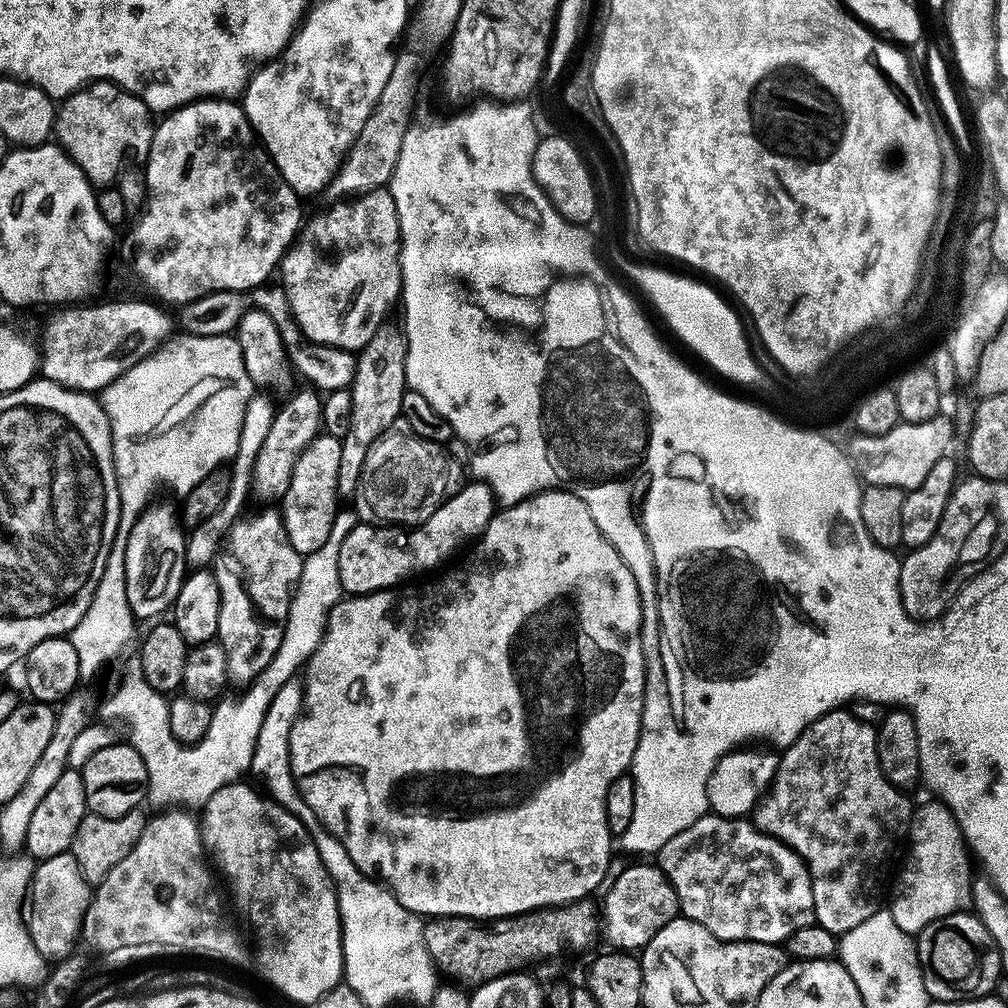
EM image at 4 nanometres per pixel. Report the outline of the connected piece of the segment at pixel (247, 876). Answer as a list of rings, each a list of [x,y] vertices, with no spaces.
[[[244,782],[227,784],[224,788],[217,790],[202,806],[204,817],[201,815],[198,820],[200,838],[211,863],[213,865],[216,863],[220,867],[220,872],[224,875],[224,880],[228,883],[233,898],[236,899],[236,908],[244,915],[244,920],[248,923],[253,938],[256,939],[256,964],[260,967],[261,974],[282,995],[289,996],[294,1003],[315,1005],[328,991],[341,983],[344,975],[344,939],[340,933],[340,911],[338,910],[336,887],[332,885],[332,879],[326,866],[322,866],[322,858],[318,858],[318,846],[314,846],[310,834],[306,834],[306,826],[302,826],[302,822],[298,822],[298,818],[294,818],[294,814],[290,814],[290,810],[286,810],[267,795],[257,792],[252,788],[247,788]]]

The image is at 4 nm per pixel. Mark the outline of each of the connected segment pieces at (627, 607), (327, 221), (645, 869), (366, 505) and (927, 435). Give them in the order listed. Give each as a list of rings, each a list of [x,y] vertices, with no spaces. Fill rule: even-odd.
[[[553,490],[553,491],[550,491],[550,492],[538,492],[538,493],[536,493],[536,495],[535,495],[535,496],[533,496],[533,497],[531,497],[531,498],[529,498],[529,499],[526,499],[526,500],[520,500],[520,501],[518,501],[518,502],[517,502],[517,503],[516,503],[516,504],[510,504],[510,505],[507,505],[507,506],[504,506],[504,507],[501,507],[501,508],[500,508],[500,509],[499,509],[499,511],[497,511],[497,512],[496,512],[496,513],[495,513],[495,514],[493,514],[493,516],[492,516],[492,517],[491,517],[491,518],[490,518],[490,522],[489,522],[489,523],[488,523],[488,525],[487,525],[487,526],[486,526],[486,527],[484,527],[484,530],[483,530],[483,532],[481,532],[481,533],[480,533],[480,535],[479,535],[479,537],[478,537],[478,539],[477,539],[477,540],[476,540],[476,541],[475,541],[475,543],[473,543],[473,544],[472,544],[472,545],[471,545],[471,548],[472,548],[472,553],[470,553],[470,554],[469,554],[469,556],[468,556],[468,557],[466,557],[466,558],[465,558],[465,560],[464,560],[464,561],[462,561],[462,562],[461,562],[461,564],[460,564],[460,565],[458,565],[458,566],[457,566],[457,568],[452,568],[452,569],[450,569],[450,570],[449,570],[449,572],[444,572],[444,571],[441,571],[441,572],[440,572],[440,573],[439,573],[439,575],[440,575],[440,574],[441,574],[441,576],[440,576],[440,577],[438,577],[438,578],[437,578],[437,580],[428,580],[428,581],[426,581],[426,582],[425,582],[425,584],[424,584],[424,585],[422,585],[422,586],[421,586],[421,588],[420,588],[420,592],[403,592],[403,590],[402,590],[402,589],[403,589],[403,587],[400,587],[400,586],[397,586],[397,587],[395,587],[395,588],[380,588],[380,589],[378,589],[378,590],[377,590],[377,591],[376,591],[376,592],[365,592],[365,593],[363,593],[363,594],[348,594],[348,595],[345,595],[345,596],[344,596],[344,597],[343,597],[343,598],[341,598],[341,599],[340,599],[340,601],[339,601],[339,602],[338,602],[338,603],[336,603],[336,604],[335,604],[335,605],[334,605],[334,606],[333,606],[333,607],[332,607],[332,612],[331,612],[331,614],[330,614],[330,615],[329,615],[329,616],[328,616],[328,624],[327,624],[327,625],[326,625],[326,627],[325,627],[325,628],[324,628],[324,637],[322,637],[322,639],[320,639],[320,644],[319,644],[319,646],[317,646],[317,648],[316,648],[316,649],[315,649],[315,650],[314,650],[314,652],[313,652],[313,654],[312,654],[312,656],[311,656],[311,658],[309,658],[309,659],[308,659],[308,663],[307,663],[307,665],[306,665],[306,667],[305,667],[305,668],[304,668],[304,669],[303,669],[303,672],[302,672],[302,689],[303,689],[303,700],[302,700],[302,701],[301,701],[301,703],[300,703],[300,712],[299,712],[299,713],[297,713],[297,715],[296,715],[296,720],[295,720],[295,721],[294,721],[294,722],[293,722],[293,726],[292,726],[292,729],[291,729],[291,730],[290,730],[290,734],[289,734],[289,735],[288,735],[288,761],[289,761],[289,762],[290,762],[290,766],[291,766],[291,767],[292,767],[292,777],[294,777],[294,779],[296,779],[296,788],[297,788],[297,789],[298,789],[298,791],[300,791],[300,794],[301,794],[301,796],[302,796],[302,798],[303,798],[303,799],[304,799],[304,801],[305,801],[305,802],[306,802],[306,806],[310,806],[310,810],[314,810],[314,814],[316,814],[316,815],[317,815],[317,816],[318,816],[318,818],[319,818],[319,819],[320,819],[320,821],[322,821],[322,823],[324,823],[324,826],[325,826],[325,828],[326,828],[326,830],[328,830],[328,831],[329,831],[329,832],[330,832],[330,834],[332,834],[332,835],[333,835],[333,836],[334,836],[334,838],[336,838],[336,839],[337,839],[337,840],[338,840],[338,842],[340,842],[340,843],[341,843],[341,844],[342,844],[342,846],[346,846],[346,854],[350,854],[350,862],[354,862],[354,866],[358,866],[358,870],[362,870],[362,874],[366,874],[366,875],[367,875],[367,876],[371,876],[371,877],[376,877],[376,878],[379,878],[379,879],[380,879],[380,880],[381,880],[381,881],[382,881],[382,883],[383,883],[383,885],[384,885],[384,887],[385,887],[385,888],[387,888],[387,889],[388,889],[388,891],[389,891],[389,892],[392,892],[392,893],[394,893],[394,894],[395,894],[395,896],[396,896],[396,897],[397,897],[397,898],[398,898],[398,902],[402,902],[402,906],[406,906],[406,910],[410,910],[410,911],[411,911],[411,912],[415,912],[415,913],[416,913],[416,915],[417,915],[417,916],[419,916],[419,917],[421,917],[421,918],[435,918],[435,917],[437,917],[437,916],[466,916],[466,917],[468,917],[468,919],[469,919],[469,920],[479,920],[479,921],[481,921],[481,922],[495,922],[495,921],[497,921],[497,920],[500,920],[500,919],[501,919],[501,918],[502,918],[502,917],[503,917],[503,916],[517,916],[517,915],[518,915],[518,914],[522,914],[522,913],[523,913],[523,912],[532,912],[532,911],[534,911],[534,910],[535,910],[535,909],[536,909],[536,908],[551,908],[551,907],[553,907],[553,906],[555,906],[555,905],[558,905],[558,904],[567,904],[567,903],[569,903],[569,902],[571,902],[571,901],[574,901],[574,900],[582,900],[582,899],[585,899],[585,898],[588,898],[588,897],[591,897],[591,896],[592,896],[592,895],[593,895],[593,894],[592,894],[592,893],[591,893],[591,892],[592,892],[592,891],[594,891],[594,890],[595,890],[595,888],[596,888],[596,887],[598,887],[598,886],[599,886],[599,884],[600,884],[600,883],[602,883],[602,884],[601,884],[601,885],[603,885],[603,884],[604,884],[604,883],[605,883],[605,880],[604,880],[604,875],[606,875],[606,874],[607,874],[607,872],[608,872],[608,863],[610,863],[610,862],[611,862],[611,860],[612,860],[612,844],[613,844],[613,848],[614,848],[614,837],[613,837],[613,834],[612,834],[612,829],[611,829],[611,828],[609,828],[609,826],[608,826],[608,819],[607,819],[607,818],[606,818],[606,794],[607,794],[607,793],[608,793],[608,791],[609,791],[609,790],[610,790],[610,786],[611,786],[611,785],[612,785],[612,784],[613,784],[613,783],[614,783],[614,781],[615,781],[615,780],[616,780],[616,779],[618,779],[618,778],[619,778],[619,777],[620,777],[620,776],[622,776],[622,775],[625,775],[625,773],[627,773],[627,772],[628,772],[628,771],[629,771],[629,769],[631,769],[631,767],[632,767],[632,759],[633,759],[633,758],[634,758],[634,754],[635,754],[635,753],[636,753],[636,747],[637,747],[637,746],[638,746],[638,742],[639,742],[639,741],[640,741],[640,723],[641,723],[641,722],[642,722],[642,714],[643,714],[643,713],[644,713],[644,698],[645,698],[645,695],[646,695],[646,693],[645,693],[645,691],[644,691],[644,682],[645,682],[645,679],[646,679],[646,653],[645,653],[645,651],[644,651],[644,643],[642,643],[642,641],[640,641],[640,624],[641,624],[641,622],[642,622],[642,621],[644,621],[644,619],[643,619],[643,618],[642,618],[642,606],[641,606],[641,605],[640,605],[640,595],[639,595],[639,594],[638,594],[638,586],[637,586],[637,585],[636,585],[636,583],[635,583],[635,582],[634,582],[634,574],[630,574],[630,566],[626,566],[626,562],[625,562],[625,561],[624,561],[624,560],[623,560],[623,559],[622,559],[622,557],[620,557],[620,555],[619,555],[619,554],[618,554],[618,550],[617,550],[617,549],[616,549],[616,548],[615,548],[615,547],[614,547],[614,545],[613,545],[613,544],[611,544],[611,543],[610,543],[610,541],[608,541],[608,539],[606,539],[606,537],[604,537],[604,535],[603,535],[603,534],[602,534],[602,530],[598,530],[598,526],[597,526],[597,525],[596,525],[596,523],[595,523],[595,522],[594,522],[594,518],[590,518],[590,510],[589,510],[589,509],[588,509],[588,507],[587,507],[587,506],[586,506],[586,502],[582,502],[582,498],[578,498],[578,497],[577,497],[577,496],[575,496],[575,495],[574,495],[574,494],[570,494],[570,493],[569,493],[569,492],[565,492],[565,491],[563,491],[563,490]]]
[[[387,187],[370,189],[328,205],[325,212],[318,213],[297,232],[278,265],[278,277],[284,283],[291,319],[304,331],[305,338],[331,348],[359,350],[376,333],[387,307],[402,290],[398,210]]]
[[[655,863],[632,864],[622,869],[616,881],[610,884],[607,885],[609,888],[604,896],[602,912],[606,917],[606,932],[608,928],[608,938],[613,949],[643,949],[645,944],[651,942],[655,932],[681,915],[678,894],[668,876]]]
[[[400,422],[390,427],[366,450],[360,480],[356,483],[354,509],[361,521],[377,526],[419,526],[465,483],[465,469],[454,462],[445,445],[424,440]]]
[[[941,414],[917,424],[901,422],[882,436],[857,435],[851,451],[854,453],[854,464],[861,481],[865,485],[894,486],[905,490],[917,488],[922,483],[922,478],[930,474],[934,462],[949,455],[948,447],[952,444],[952,436],[954,437],[954,424],[946,416]]]

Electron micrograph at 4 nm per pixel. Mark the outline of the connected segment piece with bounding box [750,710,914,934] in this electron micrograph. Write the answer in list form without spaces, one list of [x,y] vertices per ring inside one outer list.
[[[837,710],[827,712],[822,718],[815,720],[795,742],[783,749],[779,757],[776,770],[772,774],[770,783],[763,793],[762,799],[757,803],[754,811],[751,813],[751,823],[756,825],[756,829],[765,832],[767,836],[773,836],[775,840],[780,840],[788,848],[793,848],[804,860],[808,868],[808,873],[812,879],[812,889],[814,890],[814,914],[815,923],[821,924],[827,932],[833,934],[843,934],[849,932],[858,926],[858,922],[866,922],[870,914],[881,911],[882,904],[880,899],[885,899],[886,888],[884,892],[884,879],[888,876],[888,863],[892,860],[892,851],[896,847],[901,847],[902,841],[907,837],[908,824],[912,820],[914,811],[913,801],[908,801],[903,791],[892,785],[886,778],[882,766],[878,762],[878,750],[876,749],[876,728],[873,725],[860,721],[852,716],[851,711]]]

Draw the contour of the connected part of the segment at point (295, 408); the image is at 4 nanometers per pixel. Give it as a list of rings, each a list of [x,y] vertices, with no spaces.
[[[295,391],[284,402],[286,404],[275,411],[270,430],[267,431],[262,448],[258,451],[257,461],[253,466],[250,496],[253,501],[261,500],[261,505],[272,506],[283,499],[300,452],[305,450],[312,439],[321,433],[320,405],[322,396],[319,391],[307,391]]]

